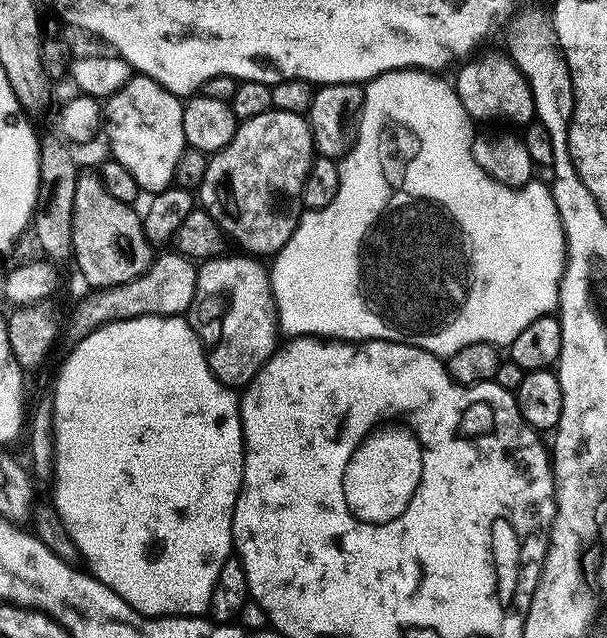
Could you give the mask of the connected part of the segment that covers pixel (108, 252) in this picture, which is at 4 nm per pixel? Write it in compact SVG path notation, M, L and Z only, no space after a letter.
M78 173L75 184L74 212L71 220L71 258L77 261L77 270L93 288L118 286L135 280L149 269L155 250L144 235L142 215L123 200L115 200L103 188L100 173Z

